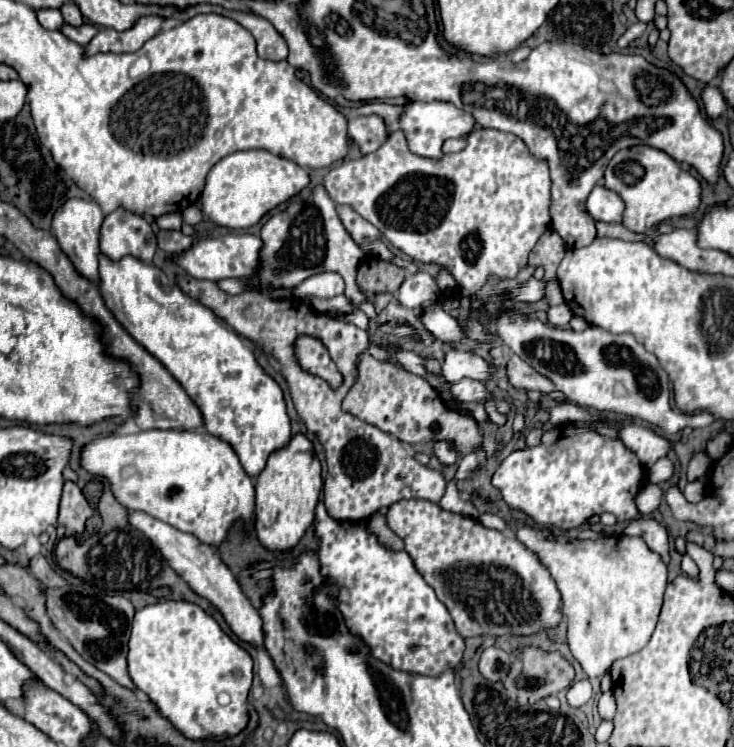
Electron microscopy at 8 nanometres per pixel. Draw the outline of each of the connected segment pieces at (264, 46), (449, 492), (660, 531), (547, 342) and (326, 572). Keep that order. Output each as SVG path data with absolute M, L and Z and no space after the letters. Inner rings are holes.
M230 11L230 17L254 35L258 43L258 55L262 59L282 61L288 57L288 45L284 37L274 29L274 25L268 19L254 13L244 13L244 11Z
M456 481L448 482L444 497L440 499L440 507L446 511L462 514L474 519L480 517L478 509L471 503L470 497L461 495L456 487Z
M640 517L638 521L630 521L630 525L626 527L624 533L626 535L638 535L638 537L642 537L648 543L648 547L652 551L656 551L658 555L662 555L664 563L668 563L668 559L670 559L668 557L668 549L670 549L670 545L668 545L668 533L666 533L666 529L656 519L652 519L652 517Z
M502 317L498 321L498 337L518 355L522 357L532 369L536 369L540 375L548 377L564 395L570 403L576 403L580 407L592 407L596 411L612 411L612 413L624 413L630 417L644 419L652 425L658 425L670 441L678 437L678 433L684 427L705 427L713 423L710 414L698 412L697 414L686 415L670 409L670 383L668 375L658 363L658 359L644 351L644 347L634 341L632 335L622 333L622 335L612 335L600 327L588 327L580 333L572 329L556 329L548 327L540 321L530 321L530 319L508 319Z
M318 503L318 507L316 507L316 535L318 535L318 539L320 539L318 557L320 557L320 563L322 563L322 577L324 577L328 583L332 583L332 585L336 583L338 593L340 593L340 611L342 611L342 615L344 615L344 619L346 619L348 629L352 631L352 635L362 637L362 639L366 641L366 645L372 649L372 653L374 653L376 659L392 665L394 669L412 671L412 673L420 673L420 675L438 675L442 669L446 669L446 667L452 667L452 669L454 669L454 667L460 663L462 653L464 653L464 639L456 633L456 627L454 627L454 623L452 623L452 617L450 617L448 609L438 601L438 597L434 595L434 589L432 589L432 587L422 579L422 575L416 571L416 567L414 567L414 563L412 563L412 559L410 559L410 555L408 555L406 551L398 551L398 553L396 553L396 551L384 549L384 547L378 543L378 539L368 533L368 523L366 523L366 521L336 521L336 519L332 519L332 517L326 513L324 503ZM412 645L418 645L418 649L412 651Z

